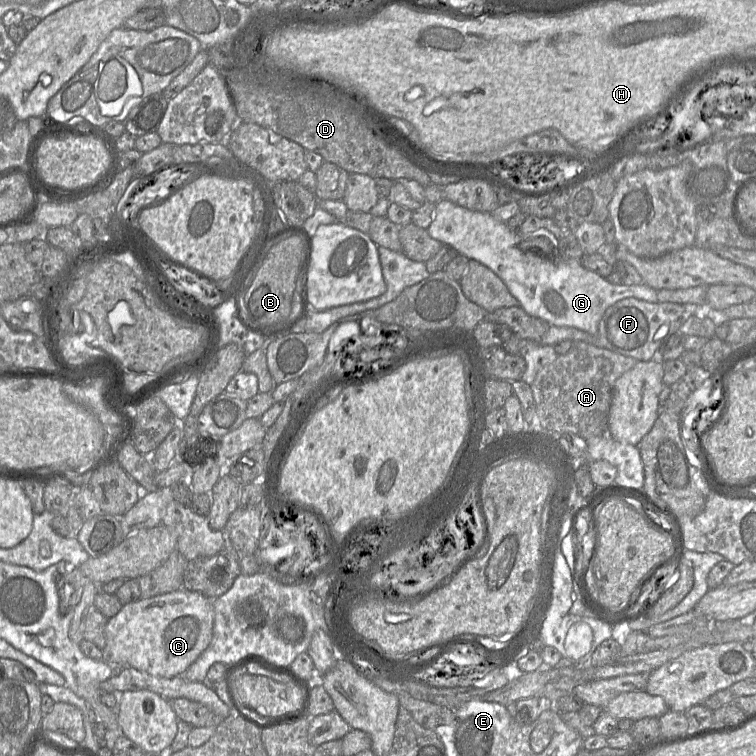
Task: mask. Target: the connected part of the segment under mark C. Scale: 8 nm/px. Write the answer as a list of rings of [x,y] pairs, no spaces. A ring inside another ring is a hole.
[[[180,589],[175,592],[155,596],[126,604],[118,614],[108,620],[105,627],[106,646],[103,660],[134,668],[150,675],[172,678],[182,675],[209,646],[213,637],[213,600],[199,592]]]

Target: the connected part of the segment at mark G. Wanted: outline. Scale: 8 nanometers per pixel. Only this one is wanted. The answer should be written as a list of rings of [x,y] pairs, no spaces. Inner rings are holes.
[[[446,199],[435,206],[435,216],[427,228],[429,235],[452,246],[459,255],[476,260],[490,268],[507,286],[525,312],[547,321],[551,326],[574,327],[596,334],[606,310],[616,302],[633,297],[657,302],[657,290],[645,283],[614,285],[605,278],[583,267],[581,259],[565,254],[559,261],[549,261],[526,249],[527,241],[513,233],[506,223],[496,220],[491,213],[468,210]]]

